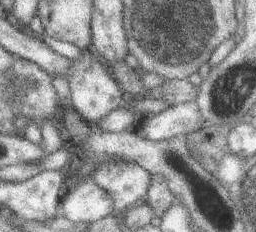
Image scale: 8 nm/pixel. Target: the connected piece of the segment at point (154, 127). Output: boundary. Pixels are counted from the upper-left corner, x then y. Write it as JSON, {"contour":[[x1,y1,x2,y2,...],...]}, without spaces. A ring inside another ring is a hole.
{"contour":[[194,101,170,103,144,124,137,124,140,138,150,142,162,141,184,133,197,131,203,126,203,119]]}

